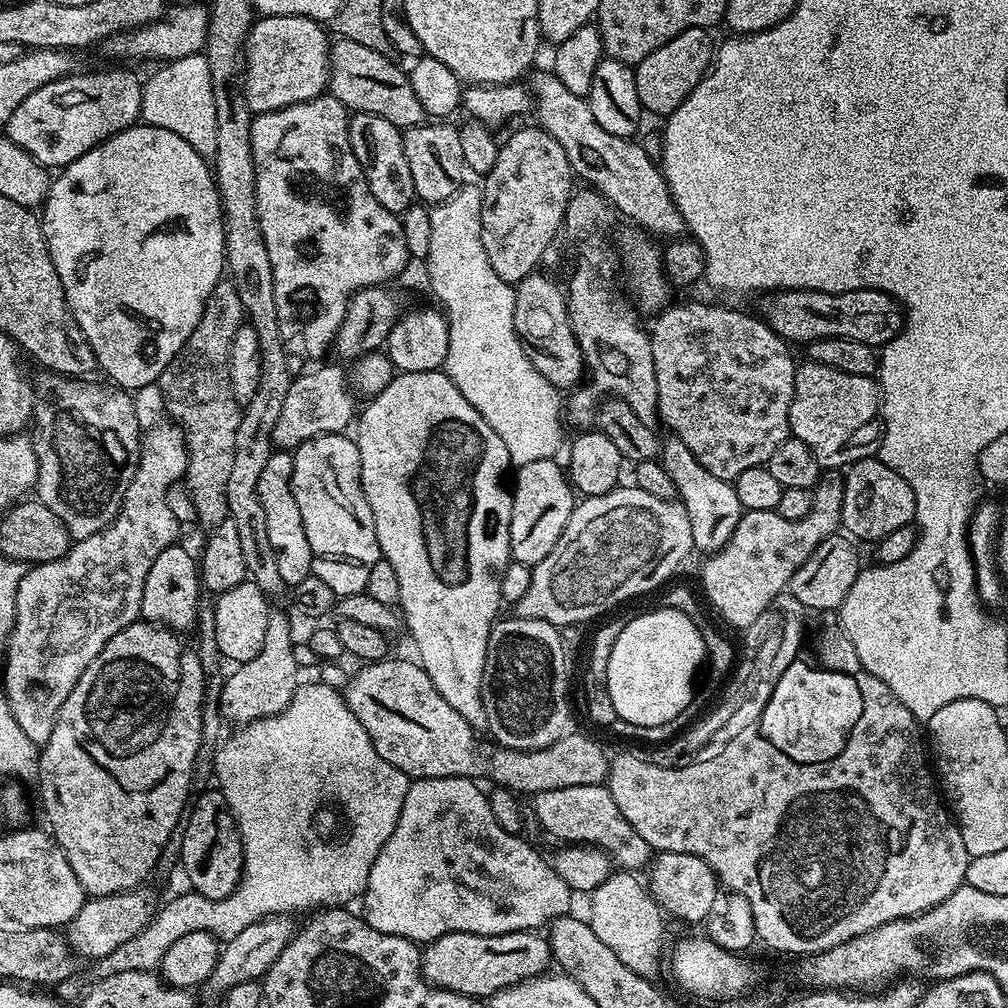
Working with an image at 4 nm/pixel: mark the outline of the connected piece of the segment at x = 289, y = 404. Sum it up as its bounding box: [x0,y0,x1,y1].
[273,365,358,450]

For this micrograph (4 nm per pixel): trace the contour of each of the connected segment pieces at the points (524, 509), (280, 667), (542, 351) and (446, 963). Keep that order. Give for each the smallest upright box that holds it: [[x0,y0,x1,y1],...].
[[510,459,574,566],[220,611,302,726],[514,270,585,390],[420,930,552,998]]

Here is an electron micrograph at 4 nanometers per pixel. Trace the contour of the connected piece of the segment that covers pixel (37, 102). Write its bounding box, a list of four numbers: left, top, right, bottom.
[7,67,144,170]

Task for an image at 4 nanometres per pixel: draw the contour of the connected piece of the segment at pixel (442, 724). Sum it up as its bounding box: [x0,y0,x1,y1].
[350,658,610,794]

